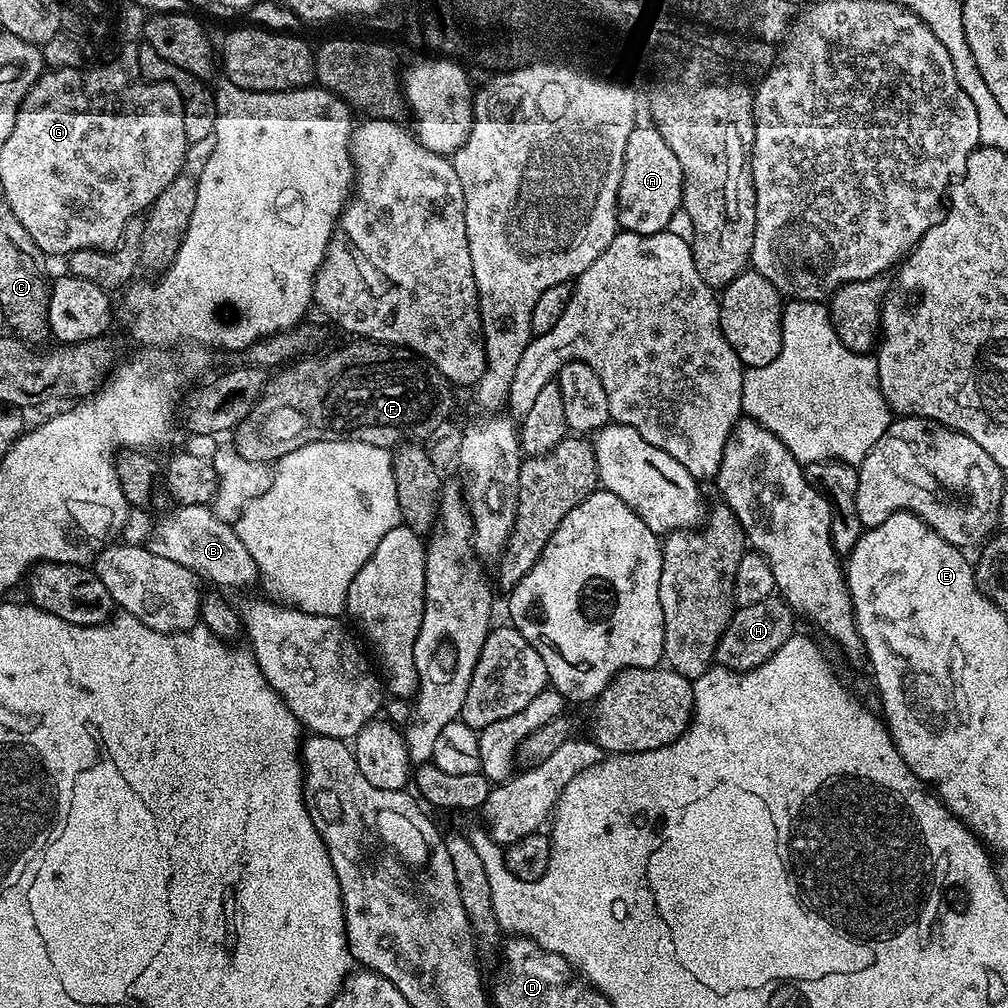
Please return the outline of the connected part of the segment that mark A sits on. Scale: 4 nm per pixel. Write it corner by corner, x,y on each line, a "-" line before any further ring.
638,126
630,134
630,142
626,144
618,201
620,228
625,232
643,236
663,232
667,229
670,218
674,218
674,214
681,211
683,198
682,166
678,166
674,150
666,146
666,138
658,134
656,127

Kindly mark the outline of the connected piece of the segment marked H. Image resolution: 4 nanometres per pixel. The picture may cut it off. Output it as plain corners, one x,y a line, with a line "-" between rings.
771,595
751,606
739,607
733,611
731,622
723,632
716,647
715,661
725,668
736,672
749,672
766,662
795,635
795,611
783,600
783,597

